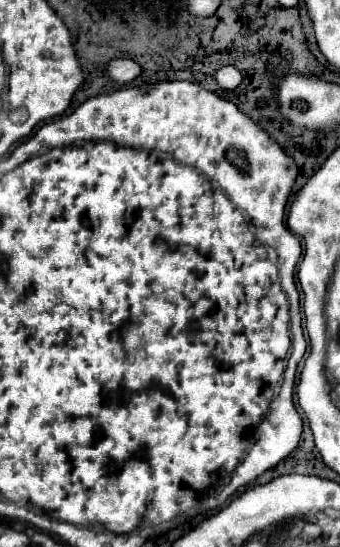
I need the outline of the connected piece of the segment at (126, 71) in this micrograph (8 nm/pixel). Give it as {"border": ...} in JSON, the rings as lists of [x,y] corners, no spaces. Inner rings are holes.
{"border":[[[113,60],[109,62],[107,66],[107,74],[115,80],[115,82],[121,82],[121,84],[127,84],[131,80],[135,80],[139,74],[141,74],[141,66],[135,62],[135,60]]]}

